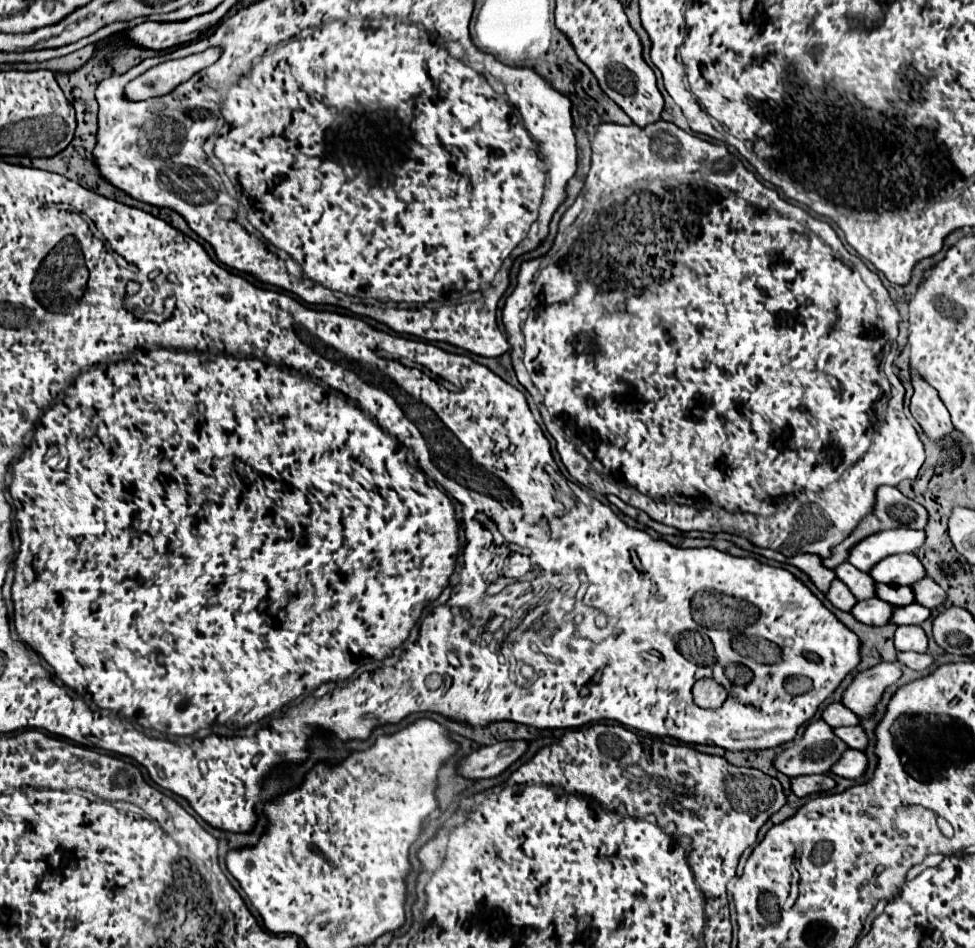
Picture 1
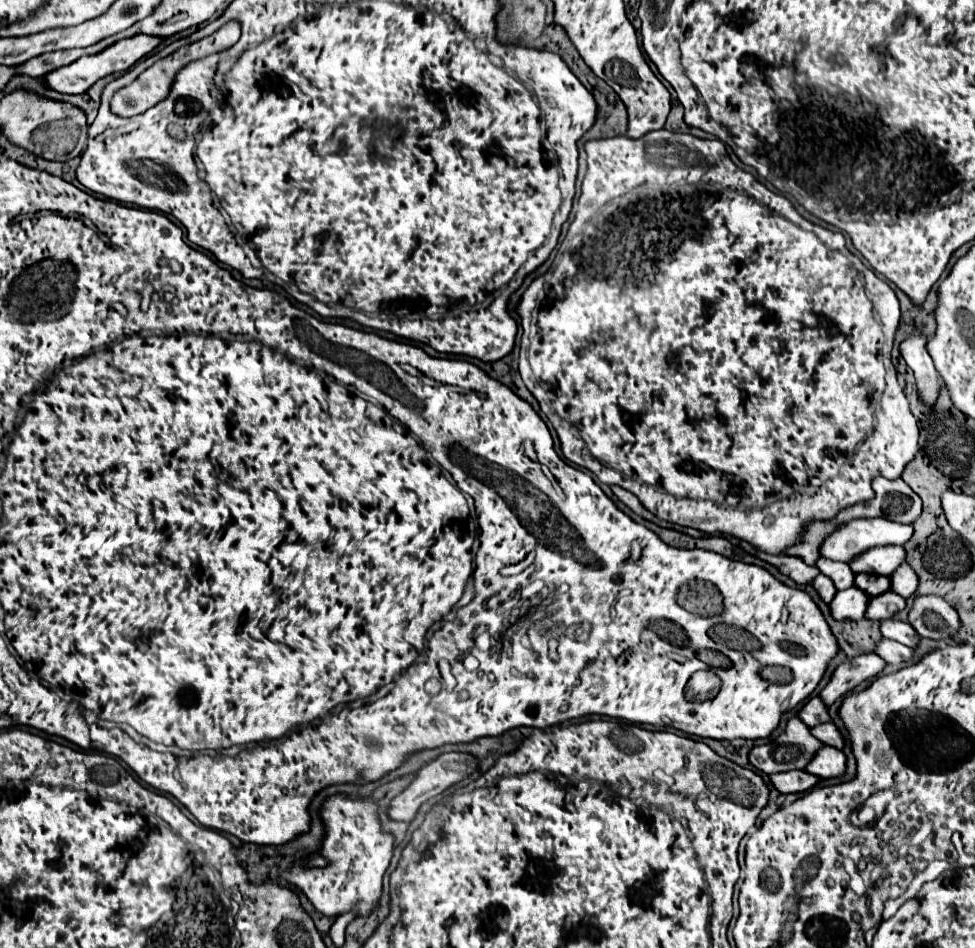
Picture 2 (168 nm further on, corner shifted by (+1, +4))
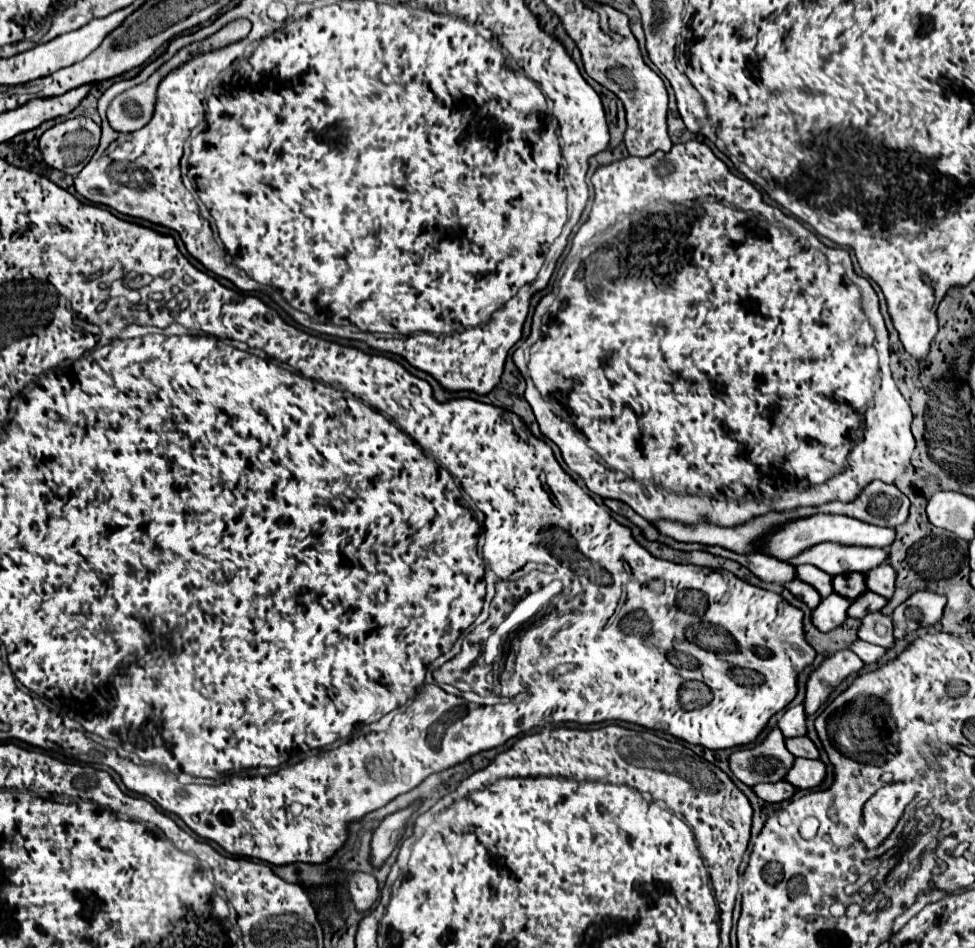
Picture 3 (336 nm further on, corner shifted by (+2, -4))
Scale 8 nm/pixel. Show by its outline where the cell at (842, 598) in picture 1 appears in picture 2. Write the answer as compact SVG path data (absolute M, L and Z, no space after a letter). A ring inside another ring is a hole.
M820 574L814 582L812 582L812 586L818 590L818 594L820 594L820 598L826 602L826 604L830 604L830 600L832 600L832 596L836 596L836 586L824 576L824 574Z

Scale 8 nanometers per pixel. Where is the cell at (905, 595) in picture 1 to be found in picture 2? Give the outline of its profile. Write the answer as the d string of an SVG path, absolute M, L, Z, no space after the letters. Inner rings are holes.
M856 574L856 588L864 590L868 596L880 596L880 592L890 590L890 578L888 576L876 576L876 574Z

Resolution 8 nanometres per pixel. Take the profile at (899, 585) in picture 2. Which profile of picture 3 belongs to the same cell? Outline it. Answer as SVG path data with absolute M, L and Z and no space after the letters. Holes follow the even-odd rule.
M881 564L879 568L865 572L865 584L867 590L889 600L895 592L895 570L889 564Z

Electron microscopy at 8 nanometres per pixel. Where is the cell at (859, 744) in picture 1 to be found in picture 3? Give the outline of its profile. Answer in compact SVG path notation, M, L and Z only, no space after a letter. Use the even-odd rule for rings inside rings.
M801 736L801 738L787 738L785 740L787 744L787 750L795 756L795 758L819 758L819 750L815 748L815 744L807 738L807 736Z

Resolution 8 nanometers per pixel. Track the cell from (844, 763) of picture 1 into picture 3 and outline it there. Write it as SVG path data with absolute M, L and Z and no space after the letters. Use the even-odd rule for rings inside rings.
M797 758L785 780L795 788L817 788L825 778L825 764L819 760Z

